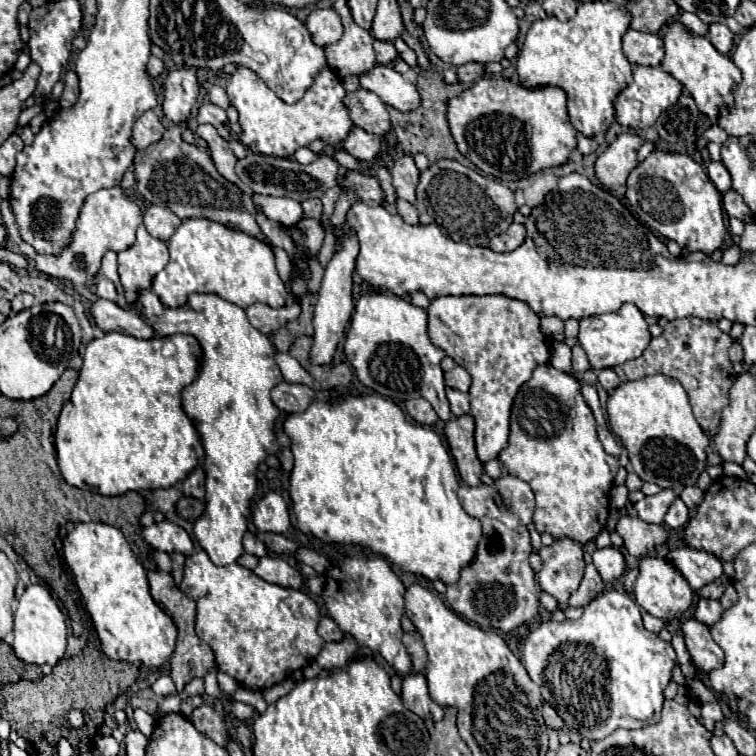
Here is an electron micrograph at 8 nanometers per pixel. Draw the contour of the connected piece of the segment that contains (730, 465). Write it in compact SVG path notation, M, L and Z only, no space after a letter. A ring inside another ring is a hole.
M724 462L722 464L722 470L726 476L734 476L734 478L742 478L742 480L748 480L748 474L744 472L744 468L736 462Z

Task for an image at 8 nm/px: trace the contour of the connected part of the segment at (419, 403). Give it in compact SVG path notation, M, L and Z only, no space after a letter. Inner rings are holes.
M424 398L406 400L406 410L408 410L408 414L410 414L418 424L424 424L424 426L432 426L432 424L436 424L436 420L438 420L434 408L432 408L430 402L424 400Z

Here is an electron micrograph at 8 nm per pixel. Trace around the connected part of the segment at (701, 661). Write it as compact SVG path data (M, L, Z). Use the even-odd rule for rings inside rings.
M690 616L682 624L682 634L686 640L686 648L690 652L692 664L696 668L700 668L700 672L710 672L714 668L720 668L720 664L724 662L724 652L712 640L710 628L706 624L702 624L694 616Z

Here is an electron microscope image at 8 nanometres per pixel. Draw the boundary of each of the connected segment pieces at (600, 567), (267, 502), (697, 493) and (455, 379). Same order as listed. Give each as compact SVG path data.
M612 546L594 552L594 566L600 572L602 580L606 580L606 582L620 578L624 574L624 570L626 570L624 556L620 554L620 550L616 550Z
M268 492L254 506L252 520L260 532L276 532L276 534L286 532L290 526L290 516L288 516L288 506L284 498L276 492Z
M688 486L688 488L682 490L680 498L682 498L682 502L684 502L690 510L694 510L694 508L704 500L704 492L702 492L698 486Z
M460 366L452 368L450 372L444 372L444 380L446 380L446 386L456 388L456 390L460 390L460 392L468 392L468 388L470 388L470 376L468 376L468 372L466 372L464 368L460 368Z

